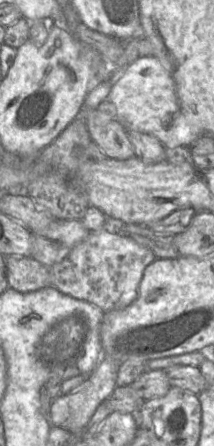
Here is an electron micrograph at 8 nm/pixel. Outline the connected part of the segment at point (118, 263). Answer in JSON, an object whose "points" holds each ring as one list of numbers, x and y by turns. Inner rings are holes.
{"points":[[105,229,90,231,61,262,49,268,51,286,65,295,99,307,104,313,120,310,134,302,144,270,155,259,150,249,134,241]]}

